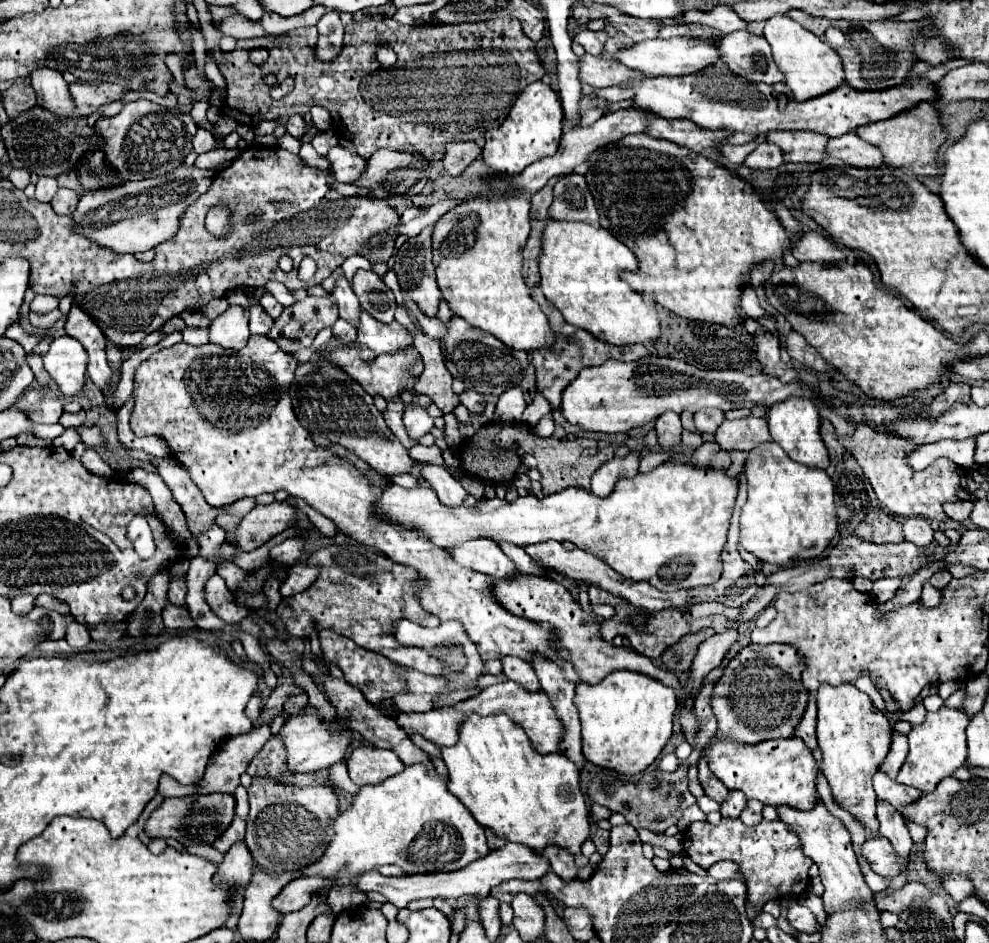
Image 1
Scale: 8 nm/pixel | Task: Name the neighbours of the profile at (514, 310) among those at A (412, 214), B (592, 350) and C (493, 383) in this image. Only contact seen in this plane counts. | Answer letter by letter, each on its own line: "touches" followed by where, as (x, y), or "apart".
A: touches (446, 212)
B: touches (547, 321)
C: touches (492, 335)

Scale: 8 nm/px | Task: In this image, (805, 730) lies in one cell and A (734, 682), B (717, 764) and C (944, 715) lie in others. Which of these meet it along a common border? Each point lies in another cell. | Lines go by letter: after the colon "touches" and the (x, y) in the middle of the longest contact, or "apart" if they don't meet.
A: touches (802, 714)
B: touches (803, 742)
C: apart

